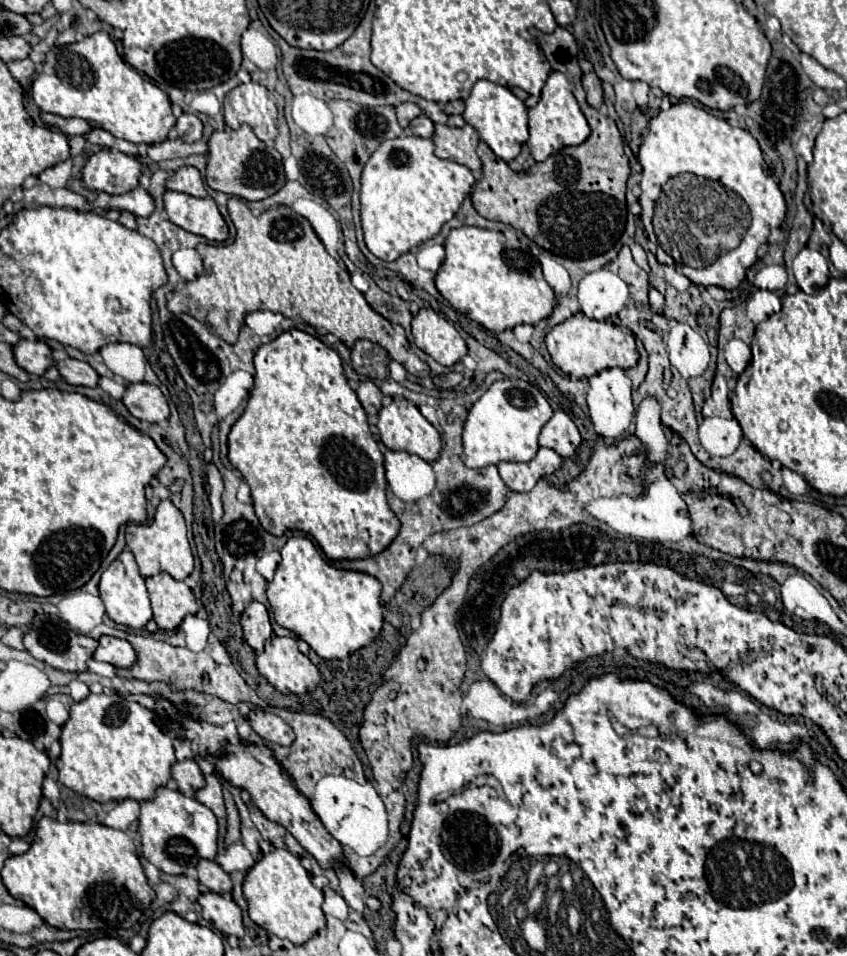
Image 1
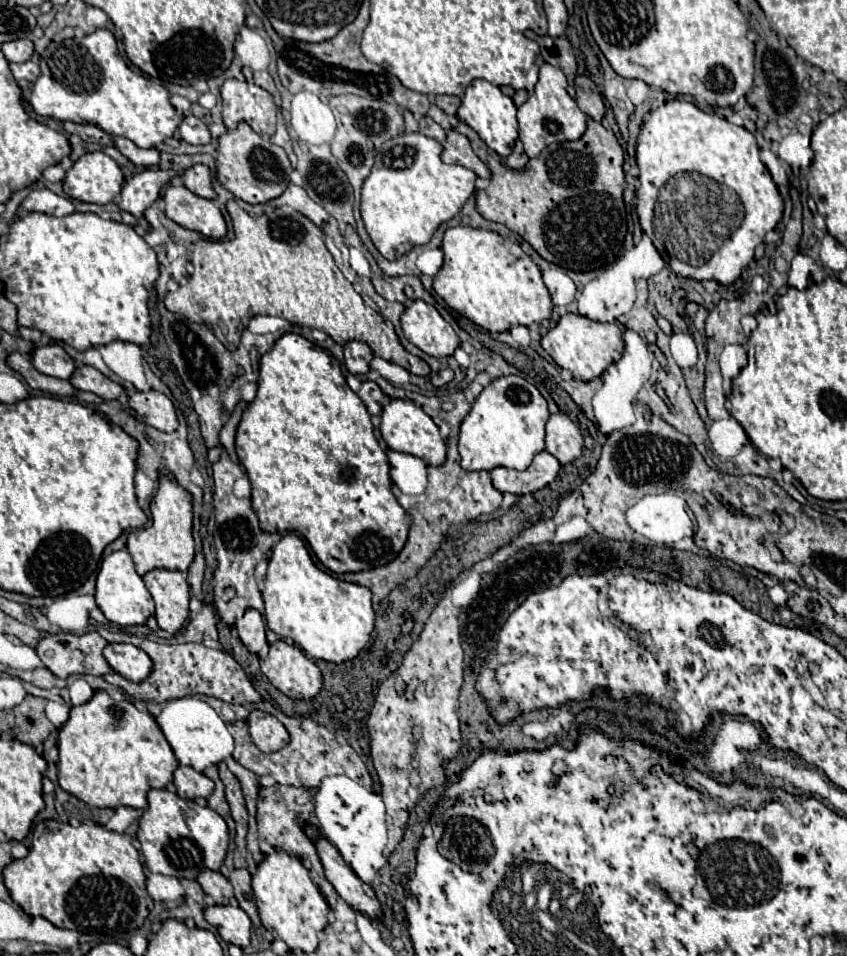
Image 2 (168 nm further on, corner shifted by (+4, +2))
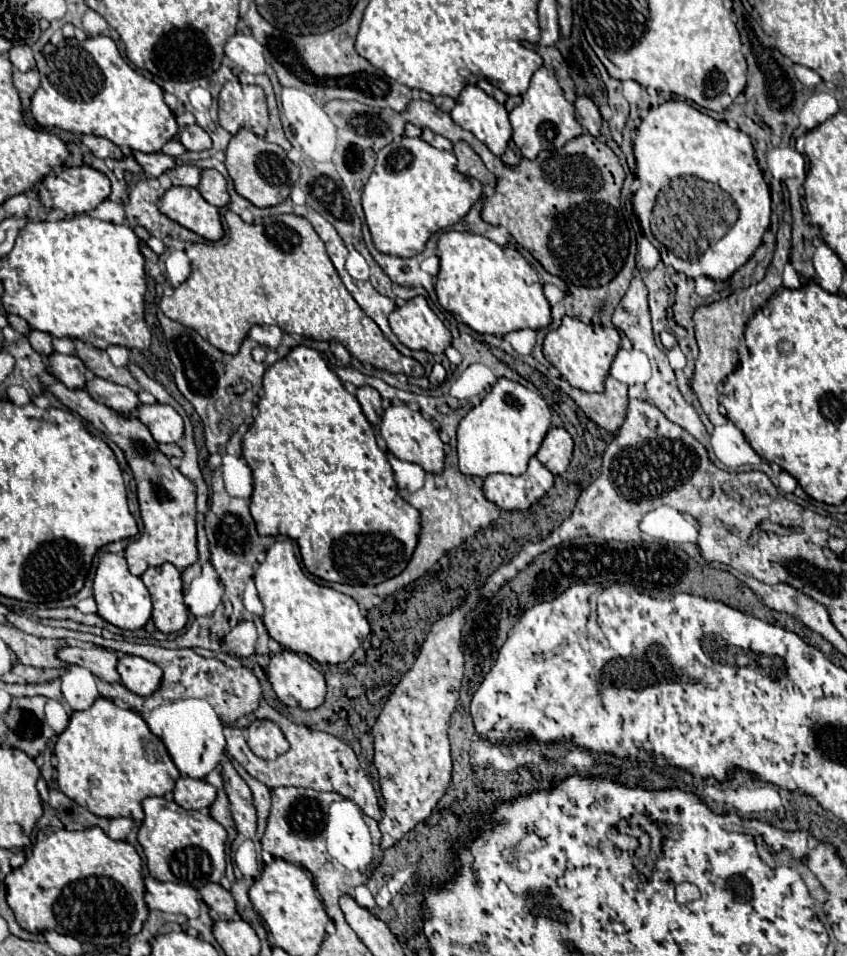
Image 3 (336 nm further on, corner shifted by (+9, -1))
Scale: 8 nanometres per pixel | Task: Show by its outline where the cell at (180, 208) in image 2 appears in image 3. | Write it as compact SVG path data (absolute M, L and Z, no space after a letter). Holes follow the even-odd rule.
M171 187L159 199L159 211L209 241L223 237L217 207L209 205L195 187Z

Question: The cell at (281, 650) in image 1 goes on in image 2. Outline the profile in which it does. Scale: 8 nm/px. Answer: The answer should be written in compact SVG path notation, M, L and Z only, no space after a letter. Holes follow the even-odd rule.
M284 640L270 644L270 652L260 660L264 676L288 698L314 698L322 686L318 666L304 656L298 646L288 646Z

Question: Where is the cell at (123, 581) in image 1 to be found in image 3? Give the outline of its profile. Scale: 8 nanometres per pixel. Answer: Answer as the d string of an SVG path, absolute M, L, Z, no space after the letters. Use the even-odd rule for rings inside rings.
M103 553L99 559L97 575L95 575L95 601L99 607L99 615L119 627L119 629L141 629L151 619L151 595L141 581L141 577L135 577L127 569L127 561L122 554Z

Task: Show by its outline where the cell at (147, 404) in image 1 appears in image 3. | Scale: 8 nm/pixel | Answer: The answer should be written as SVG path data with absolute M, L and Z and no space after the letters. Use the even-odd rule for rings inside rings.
M141 405L137 417L147 425L157 443L179 443L183 439L183 419L171 405Z

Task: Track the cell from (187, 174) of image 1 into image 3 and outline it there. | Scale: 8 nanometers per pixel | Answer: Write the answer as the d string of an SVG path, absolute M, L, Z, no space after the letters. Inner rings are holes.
M205 169L203 171L203 181L197 187L199 193L203 195L203 199L215 207L225 207L229 205L229 193L227 193L227 181L225 177L215 171L215 169Z

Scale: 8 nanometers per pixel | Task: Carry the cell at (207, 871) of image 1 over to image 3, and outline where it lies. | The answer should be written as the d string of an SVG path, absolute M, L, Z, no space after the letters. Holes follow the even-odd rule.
M207 883L199 889L199 893L201 893L203 901L207 903L207 907L217 913L217 919L231 921L237 917L237 907L235 907L233 895L227 889L223 889L219 883Z

